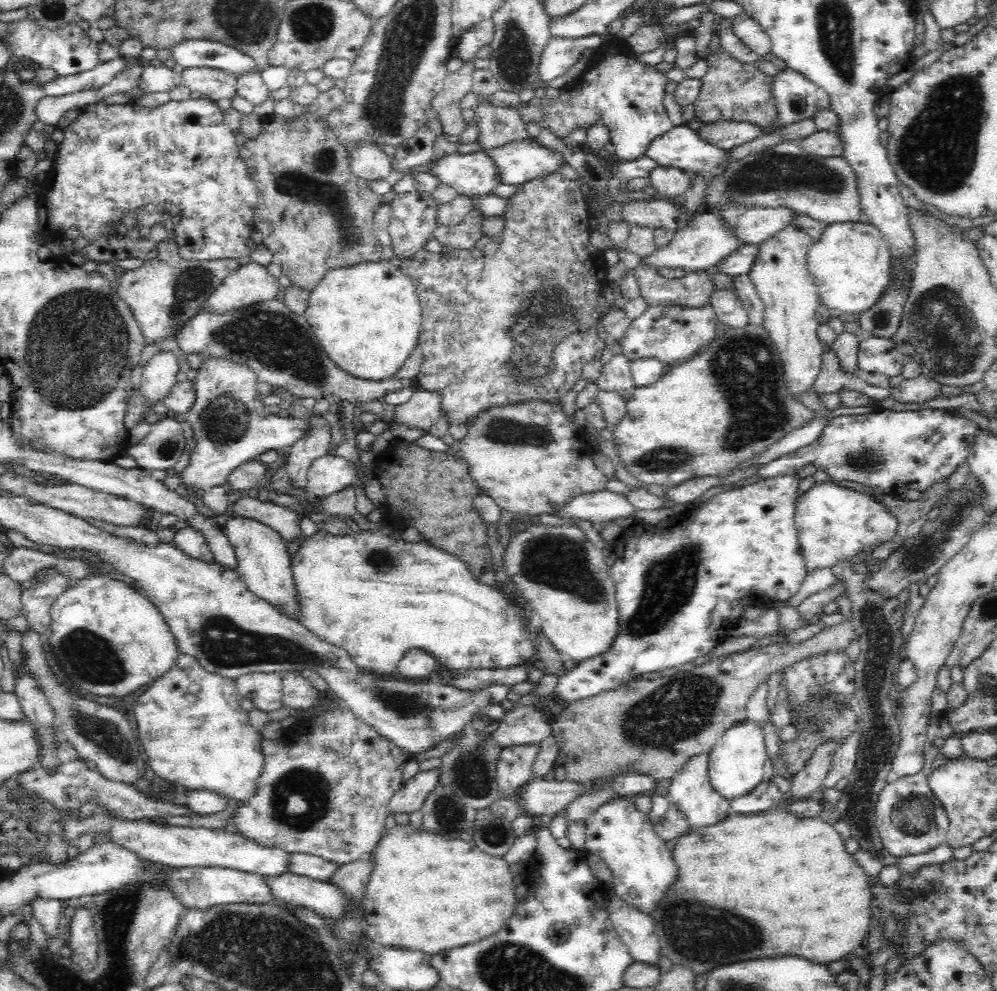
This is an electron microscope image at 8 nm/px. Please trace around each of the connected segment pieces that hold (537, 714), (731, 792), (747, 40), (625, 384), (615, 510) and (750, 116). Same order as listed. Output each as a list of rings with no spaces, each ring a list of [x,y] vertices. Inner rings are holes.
[[[531,704],[516,706],[505,712],[491,738],[498,746],[506,748],[539,744],[550,734],[551,717],[535,704]]]
[[[747,718],[726,730],[708,753],[710,784],[721,797],[733,801],[750,794],[763,781],[764,768],[769,761],[762,729]]]
[[[742,12],[731,19],[731,29],[734,34],[748,47],[752,52],[765,56],[771,51],[771,38],[765,30],[762,30],[757,20]]]
[[[623,354],[614,355],[602,367],[602,372],[599,378],[598,391],[606,392],[620,392],[620,390],[634,390],[636,387],[634,379],[630,375],[630,359]]]
[[[608,490],[583,494],[569,500],[556,514],[558,517],[589,520],[590,522],[605,523],[617,518],[632,517],[636,507],[626,498],[624,493]]]
[[[713,41],[703,58],[708,66],[706,75],[701,79],[700,95],[693,103],[695,119],[702,123],[716,121],[751,122],[758,127],[770,127],[777,118],[776,102],[771,92],[773,78],[758,70],[758,66],[735,60],[723,48]]]

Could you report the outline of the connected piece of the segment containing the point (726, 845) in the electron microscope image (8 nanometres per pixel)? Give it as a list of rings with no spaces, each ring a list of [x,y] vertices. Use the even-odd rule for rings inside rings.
[[[786,807],[768,809],[759,813],[745,815],[734,814],[726,816],[718,824],[689,830],[680,837],[671,850],[673,859],[677,864],[678,878],[667,892],[667,897],[661,900],[657,911],[654,911],[652,920],[654,921],[654,932],[659,938],[661,954],[672,960],[673,964],[684,964],[686,968],[692,968],[696,974],[710,972],[718,966],[742,962],[742,960],[752,960],[752,958],[772,958],[774,954],[786,954],[786,956],[802,956],[808,960],[814,960],[818,964],[830,964],[848,956],[855,948],[860,946],[862,939],[867,938],[871,924],[871,902],[872,891],[870,888],[870,877],[864,870],[856,864],[856,860],[846,852],[844,840],[840,834],[826,822],[818,818],[796,818]]]

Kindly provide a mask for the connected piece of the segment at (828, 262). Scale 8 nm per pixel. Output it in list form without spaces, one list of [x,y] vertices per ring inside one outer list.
[[[842,221],[828,224],[818,242],[808,251],[807,269],[818,287],[820,304],[836,308],[846,314],[866,312],[876,304],[892,280],[892,263],[889,244],[883,234],[868,222]]]

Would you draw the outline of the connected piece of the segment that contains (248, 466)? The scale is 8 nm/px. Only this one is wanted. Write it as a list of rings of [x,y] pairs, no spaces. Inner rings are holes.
[[[252,458],[242,462],[238,468],[234,468],[226,478],[226,486],[231,490],[243,490],[260,488],[266,482],[268,465],[263,464],[259,458]]]

